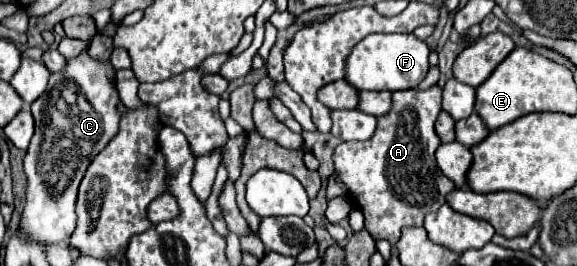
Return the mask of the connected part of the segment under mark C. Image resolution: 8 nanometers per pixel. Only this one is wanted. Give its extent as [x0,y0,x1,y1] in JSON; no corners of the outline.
[19,52,121,246]

